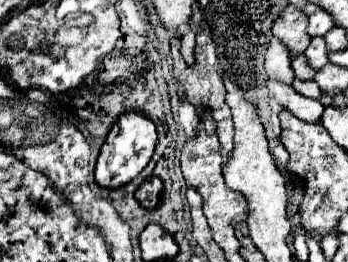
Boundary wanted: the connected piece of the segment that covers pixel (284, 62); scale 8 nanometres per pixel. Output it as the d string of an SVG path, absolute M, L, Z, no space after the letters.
M272 39L270 47L266 49L266 73L270 79L280 81L284 85L294 83L294 71L290 67L290 55L278 39Z

